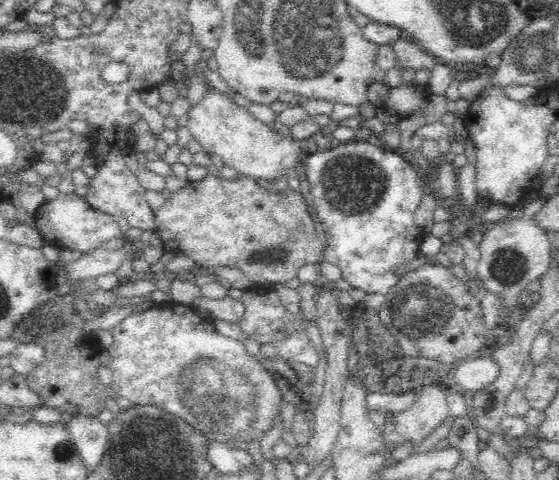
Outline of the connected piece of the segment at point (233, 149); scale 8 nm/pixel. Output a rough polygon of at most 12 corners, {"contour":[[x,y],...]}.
{"contour":[[220,91],[188,113],[212,157],[254,181],[294,175],[298,139]]}

